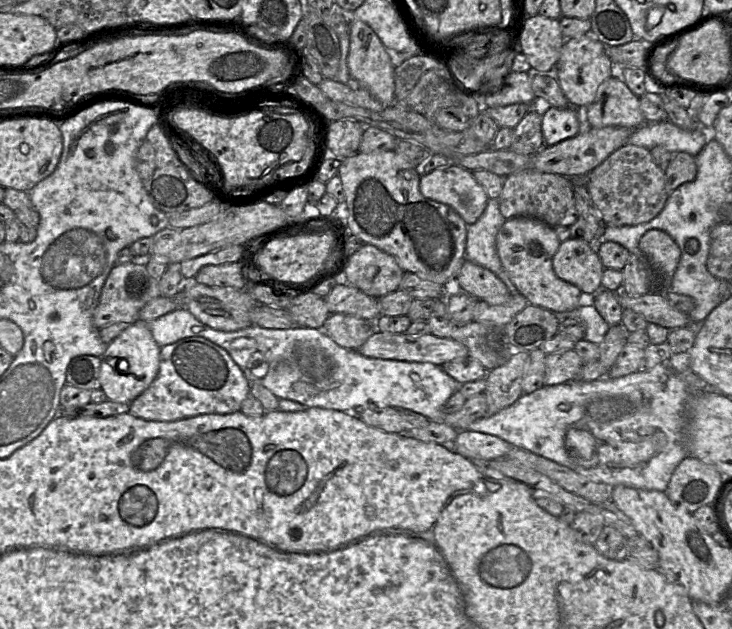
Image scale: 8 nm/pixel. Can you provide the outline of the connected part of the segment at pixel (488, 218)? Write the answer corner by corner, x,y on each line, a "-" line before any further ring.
489,198
483,214
475,223
468,225
465,259
495,273
507,286
510,294
514,295
519,291
503,268
496,249
496,237
505,221
498,199

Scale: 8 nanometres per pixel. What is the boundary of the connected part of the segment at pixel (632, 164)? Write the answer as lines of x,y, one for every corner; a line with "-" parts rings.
625,144
609,155
586,175
586,187
604,223
608,226
637,225
651,221
664,208
670,194
666,190
666,176
654,161
650,150

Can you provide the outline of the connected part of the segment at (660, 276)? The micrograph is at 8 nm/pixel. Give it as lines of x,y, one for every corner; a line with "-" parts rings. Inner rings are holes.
651,229
641,237
639,252
647,259
656,275
654,291
669,290
669,281
681,259
681,250
674,239
662,230

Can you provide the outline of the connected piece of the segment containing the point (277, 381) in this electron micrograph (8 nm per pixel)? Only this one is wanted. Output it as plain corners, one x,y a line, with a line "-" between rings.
180,307
155,320
147,322
156,343
160,347
173,344
185,338
203,337
225,349
240,367
249,383
261,384
279,399
289,399
305,407
320,407
345,412
356,412
366,406
405,408
424,415
432,422
444,422
447,414
444,405
457,390
459,384
441,366
433,363
408,362
369,358
358,350
338,345
322,329
295,327
272,329
251,325
232,332
212,329
202,324
185,307

